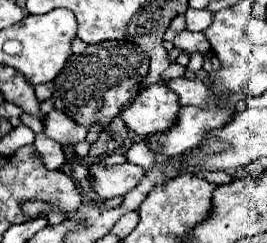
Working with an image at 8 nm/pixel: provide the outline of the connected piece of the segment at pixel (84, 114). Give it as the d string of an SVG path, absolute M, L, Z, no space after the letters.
M102 41L102 43L88 45L88 51L82 55L72 55L68 59L68 63L64 65L64 69L60 71L60 75L54 79L54 83L56 83L54 95L52 95L54 107L64 111L68 117L76 119L78 123L82 123L86 127L90 127L92 123L106 127L118 115L120 107L124 107L126 103L130 103L134 99L134 95L138 93L138 87L146 75L148 75L148 57L136 43L132 43L132 41Z

